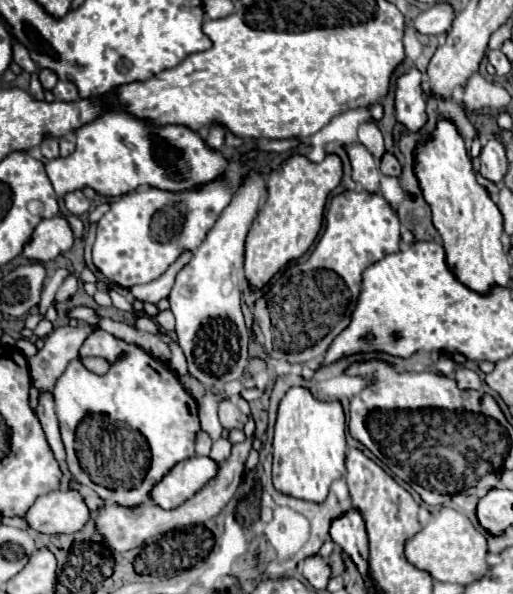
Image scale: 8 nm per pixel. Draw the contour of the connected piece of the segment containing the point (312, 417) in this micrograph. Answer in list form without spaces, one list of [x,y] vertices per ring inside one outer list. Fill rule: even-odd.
[[[292,387],[278,407],[274,431],[274,467],[272,479],[280,493],[296,499],[322,503],[330,483],[344,473],[346,419],[338,401],[318,401],[304,387]]]

